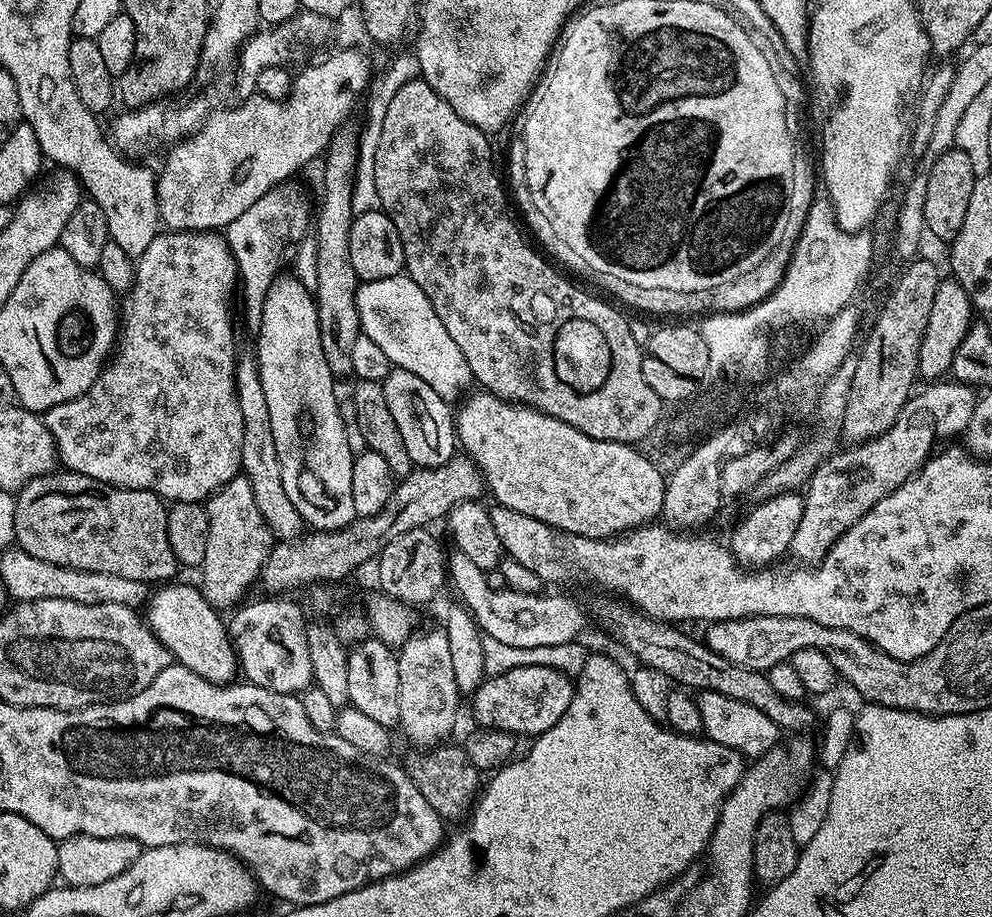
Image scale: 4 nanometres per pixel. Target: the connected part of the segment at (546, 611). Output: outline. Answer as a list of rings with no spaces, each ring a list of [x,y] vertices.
[[[451,549],[446,556],[446,572],[452,587],[458,592],[459,601],[470,611],[479,626],[481,633],[505,643],[506,646],[515,646],[519,649],[541,648],[542,646],[562,645],[567,647],[576,639],[586,626],[586,616],[581,606],[574,600],[560,594],[546,595],[546,592],[520,592],[512,589],[496,589],[488,581],[487,573],[462,551]]]

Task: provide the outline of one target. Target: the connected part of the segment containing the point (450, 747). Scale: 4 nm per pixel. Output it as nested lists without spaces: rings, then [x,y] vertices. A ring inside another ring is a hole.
[[[441,742],[421,751],[419,753],[421,756],[414,757],[409,764],[406,764],[406,771],[414,786],[418,786],[422,798],[426,798],[426,802],[434,806],[441,820],[460,822],[472,811],[472,806],[480,792],[482,776],[470,762],[470,758],[466,758],[463,747],[459,743],[452,743]]]

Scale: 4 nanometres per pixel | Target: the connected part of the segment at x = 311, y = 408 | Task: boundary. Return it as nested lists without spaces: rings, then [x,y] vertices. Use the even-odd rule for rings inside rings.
[[[282,275],[275,277],[277,280],[269,286],[268,293],[264,296],[264,305],[260,308],[260,333],[256,336],[254,355],[262,374],[262,390],[266,394],[266,403],[270,406],[270,427],[274,430],[274,446],[278,446],[278,462],[282,466],[282,486],[286,490],[286,495],[290,497],[290,502],[294,502],[294,510],[298,510],[298,514],[304,519],[304,523],[309,529],[336,531],[357,518],[354,510],[354,470],[352,469],[354,455],[350,450],[349,443],[346,442],[346,430],[344,429],[342,418],[339,416],[338,393],[336,394],[337,381],[334,379],[330,366],[326,362],[326,354],[322,354],[322,334],[318,326],[316,297],[305,281],[295,275],[292,275],[293,277]]]

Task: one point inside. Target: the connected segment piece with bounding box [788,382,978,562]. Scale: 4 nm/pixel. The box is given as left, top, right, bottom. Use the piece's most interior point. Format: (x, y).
(846, 486)

